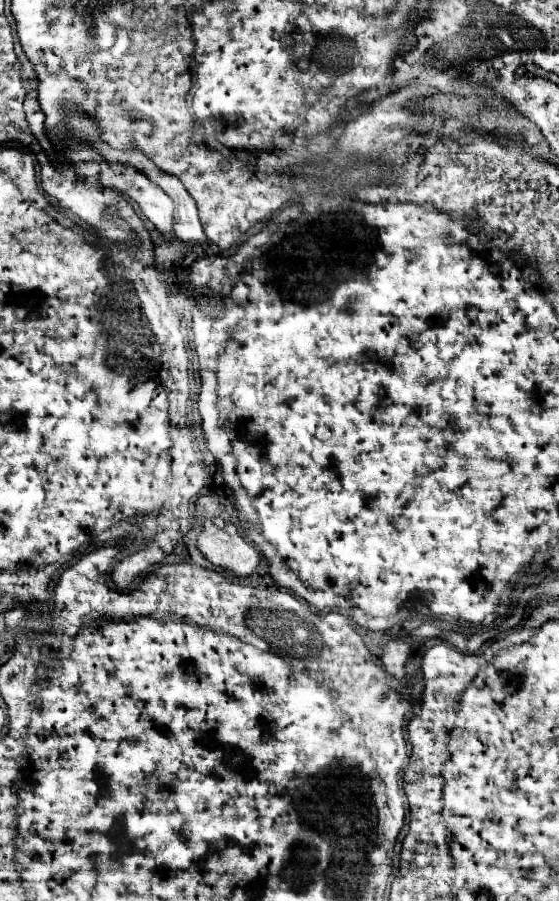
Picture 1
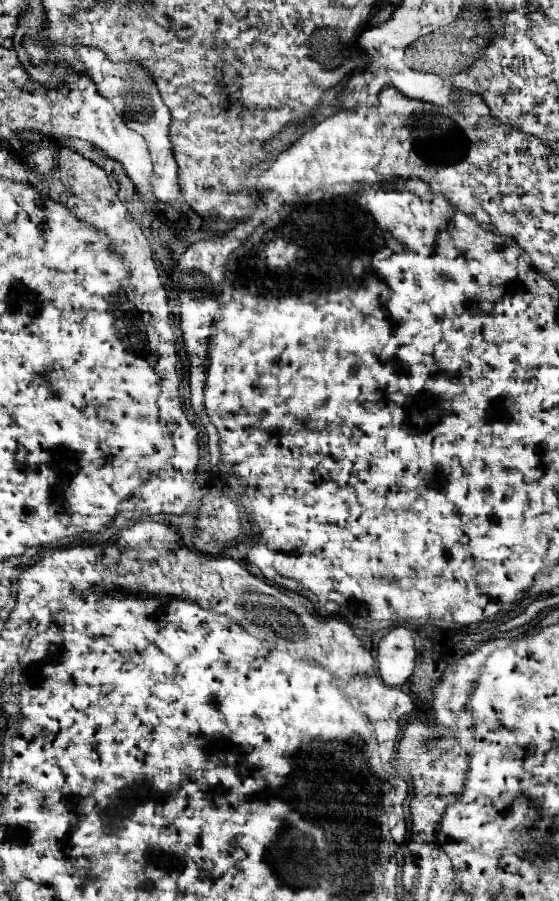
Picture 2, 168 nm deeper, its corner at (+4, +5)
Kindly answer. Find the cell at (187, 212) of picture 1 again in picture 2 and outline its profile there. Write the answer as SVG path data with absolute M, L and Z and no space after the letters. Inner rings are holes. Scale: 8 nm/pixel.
M57 45L53 49L53 55L55 55L55 51L57 51L57 61L63 59L63 61L71 63L77 71L91 75L91 79L97 83L101 95L111 99L117 105L117 111L123 117L125 125L129 129L137 131L145 139L149 153L151 153L151 161L153 161L151 183L153 183L155 197L163 203L183 203L183 195L181 195L181 189L177 183L177 163L173 157L173 145L169 141L171 113L165 107L149 69L143 65L137 65L137 63L111 63L105 57L105 53L101 53L101 49L93 49L93 47L85 47L85 45L75 45L75 47ZM139 81L145 81L151 89L145 89L143 83L139 83Z

